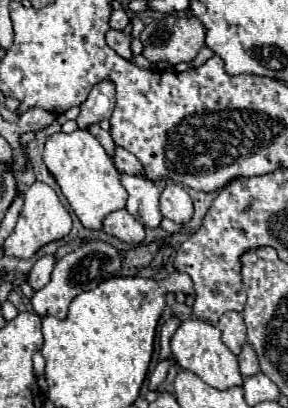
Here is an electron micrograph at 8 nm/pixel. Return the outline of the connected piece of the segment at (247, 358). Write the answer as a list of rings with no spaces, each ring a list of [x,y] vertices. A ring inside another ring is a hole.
[[[249,343],[243,345],[243,351],[237,357],[237,361],[239,361],[239,369],[241,369],[243,377],[251,377],[251,375],[259,373],[259,361],[257,361],[257,355]]]

